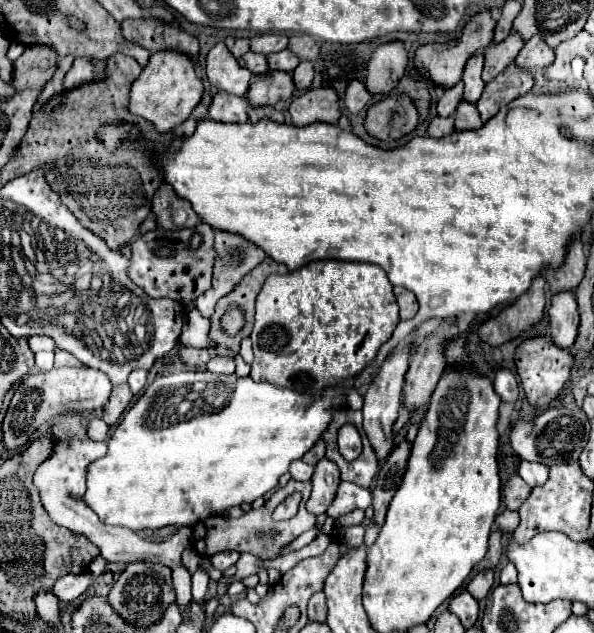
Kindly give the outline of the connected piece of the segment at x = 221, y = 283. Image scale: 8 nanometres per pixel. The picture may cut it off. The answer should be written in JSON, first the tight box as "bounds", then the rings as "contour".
{"bounds":[195,232,265,318],"contour":[[[215,232],[215,250],[219,258],[215,260],[213,286],[195,300],[195,308],[203,312],[203,318],[211,318],[217,300],[231,292],[231,286],[235,286],[247,272],[265,260],[263,250],[233,234]]]}

